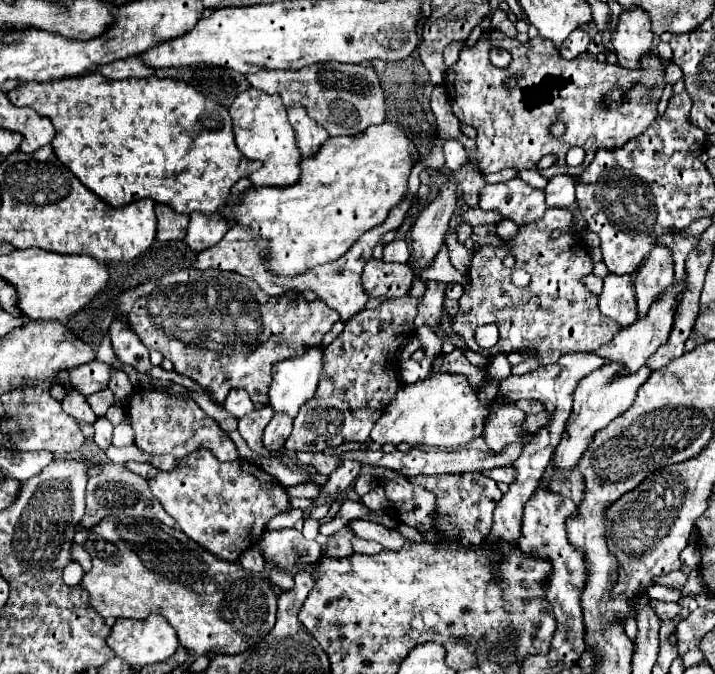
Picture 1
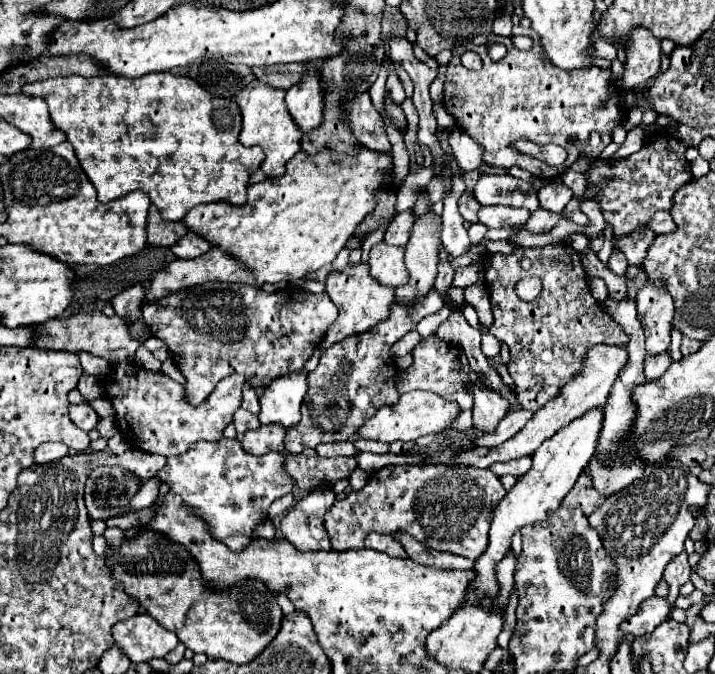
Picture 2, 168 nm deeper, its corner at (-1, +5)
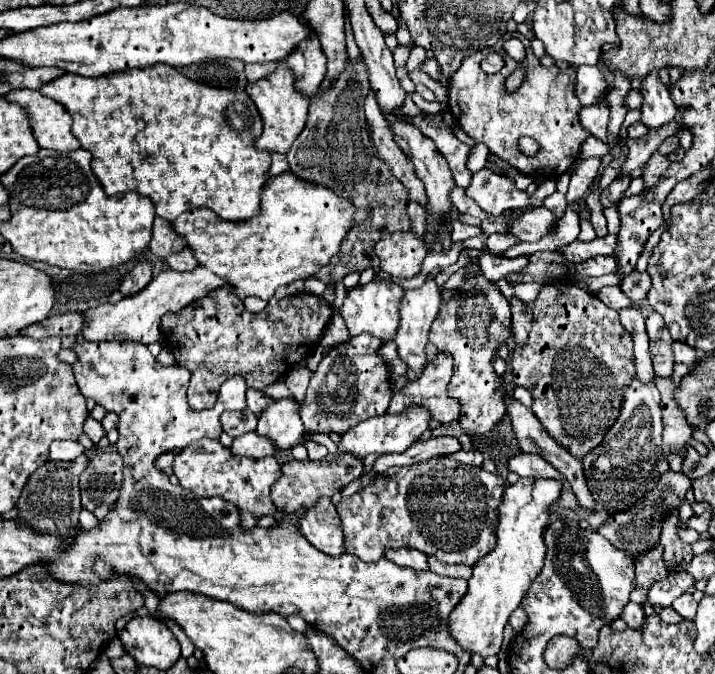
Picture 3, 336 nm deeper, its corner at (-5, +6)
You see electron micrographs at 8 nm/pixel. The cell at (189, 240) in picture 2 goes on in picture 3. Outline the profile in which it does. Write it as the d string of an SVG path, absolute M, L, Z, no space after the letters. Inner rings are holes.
M185 247L181 253L169 255L169 257L167 257L167 263L169 263L169 267L175 269L175 271L191 271L191 269L195 269L195 267L199 265L197 259L193 257L193 251L191 251L189 247Z

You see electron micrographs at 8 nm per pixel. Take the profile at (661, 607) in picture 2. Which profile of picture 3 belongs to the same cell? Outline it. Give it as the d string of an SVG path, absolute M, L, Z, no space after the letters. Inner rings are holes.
M627 603L623 613L621 613L621 619L629 625L629 629L641 631L643 625L645 625L647 615L645 615L645 611L643 611L643 607L639 603Z

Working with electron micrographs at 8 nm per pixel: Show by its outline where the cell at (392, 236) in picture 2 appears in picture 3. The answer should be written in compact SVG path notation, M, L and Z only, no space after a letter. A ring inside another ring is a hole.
M409 203L407 205L407 217L411 221L411 233L417 237L423 237L425 233L425 209L417 203Z

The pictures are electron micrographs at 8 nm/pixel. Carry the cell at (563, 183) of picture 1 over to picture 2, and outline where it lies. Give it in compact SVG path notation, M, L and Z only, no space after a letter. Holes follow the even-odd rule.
M549 182L549 184L545 184L545 186L537 192L537 196L539 196L541 208L559 214L559 212L563 212L565 204L573 198L573 192L571 192L571 188L567 188L565 184L553 184L553 182Z

